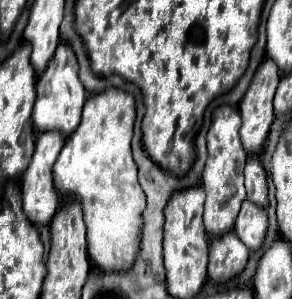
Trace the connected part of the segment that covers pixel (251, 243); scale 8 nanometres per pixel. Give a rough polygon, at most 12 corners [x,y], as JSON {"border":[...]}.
{"border":[[245,200],[235,222],[251,252],[267,234],[267,212]]}

